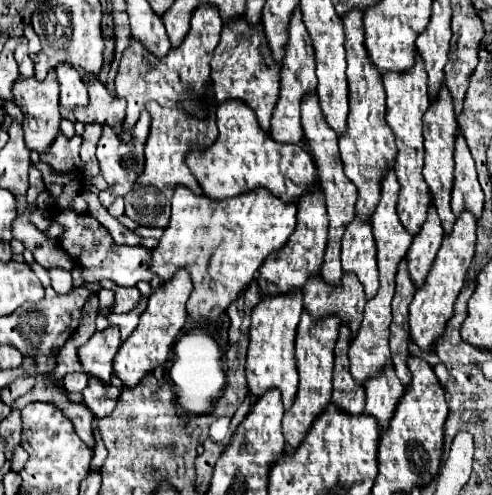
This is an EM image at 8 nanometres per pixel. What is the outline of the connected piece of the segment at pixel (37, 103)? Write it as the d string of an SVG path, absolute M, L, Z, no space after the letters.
M54 69L48 71L44 81L36 81L36 77L18 77L12 85L14 101L24 113L24 139L26 147L34 149L38 153L46 153L50 143L56 139L60 129L60 111L58 111L58 79Z

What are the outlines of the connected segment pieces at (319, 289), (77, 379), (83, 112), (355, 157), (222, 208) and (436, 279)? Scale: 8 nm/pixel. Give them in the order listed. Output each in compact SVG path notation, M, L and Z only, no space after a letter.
M320 273L312 275L304 285L304 309L316 317L336 313L342 323L348 321L352 337L356 335L356 325L364 313L366 293L354 273L344 273L340 285L330 285Z
M68 373L64 379L62 379L64 387L72 393L72 391L82 391L86 385L88 385L88 375L86 373Z
M86 75L84 77L88 95L90 95L90 105L88 107L76 107L74 117L80 123L102 123L110 125L116 131L122 129L124 125L124 103L114 103L114 97L108 93L108 89L98 81L96 75Z
M352 9L342 17L344 23L344 33L346 33L346 59L348 59L348 87L350 87L350 115L348 115L348 127L346 133L338 137L340 143L340 157L344 163L344 171L348 179L358 187L358 201L356 201L356 215L362 219L370 219L378 193L380 193L380 179L386 171L386 167L394 165L396 157L396 145L394 145L394 133L388 127L384 113L386 113L386 103L384 103L384 87L380 73L376 65L372 63L368 49L364 47L364 23L362 23L364 13L360 9Z
M176 185L170 225L160 237L160 245L152 249L152 269L156 269L160 281L166 281L178 267L186 267L194 283L188 315L194 321L214 323L238 293L252 283L266 255L288 241L294 227L296 203L282 201L266 187L214 201L192 193L186 185Z
M466 209L456 219L452 231L444 235L440 251L432 263L432 269L428 271L424 283L416 289L416 295L408 309L410 319L410 337L420 345L424 351L432 351L432 345L436 337L444 331L446 321L452 317L454 301L464 285L464 275L470 267L470 261L474 257L474 243L476 243L476 217L468 213Z

